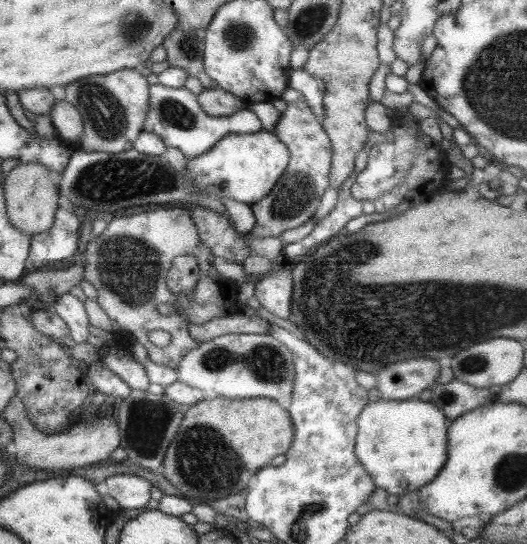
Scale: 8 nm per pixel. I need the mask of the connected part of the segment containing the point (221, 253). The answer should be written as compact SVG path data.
M197 206L190 212L190 218L195 223L199 238L214 256L242 264L251 254L243 236L218 212Z

